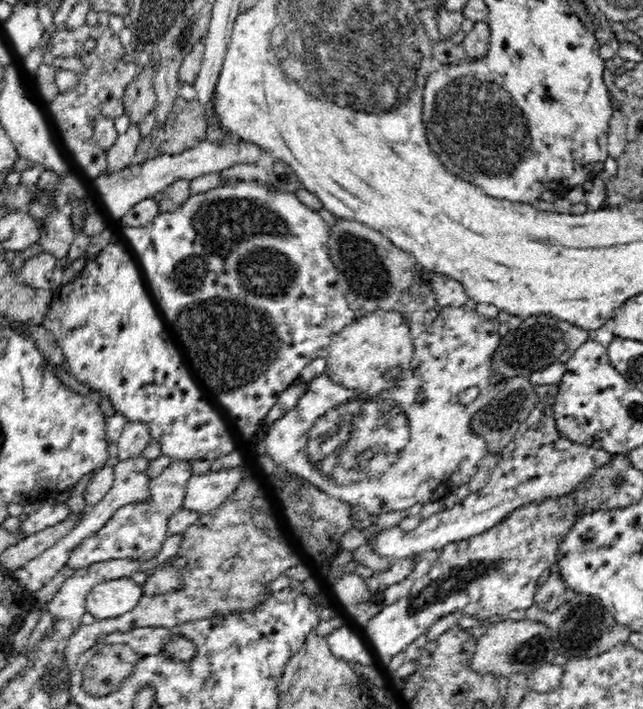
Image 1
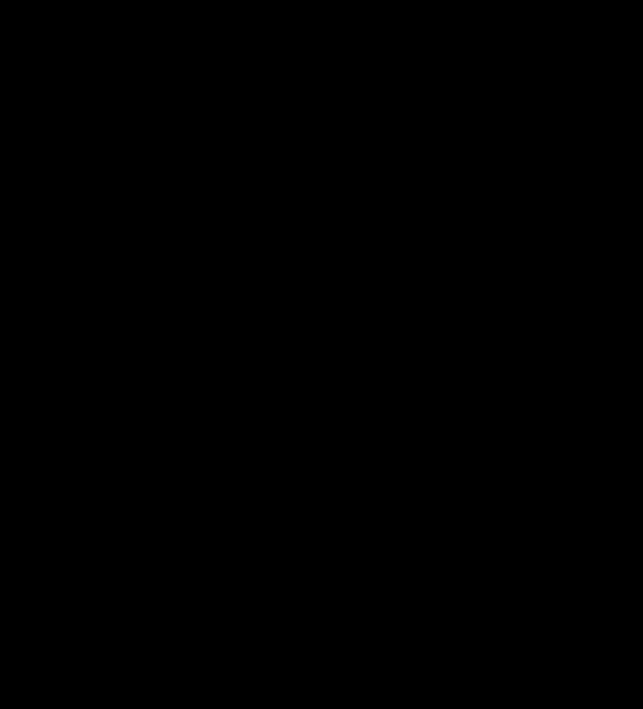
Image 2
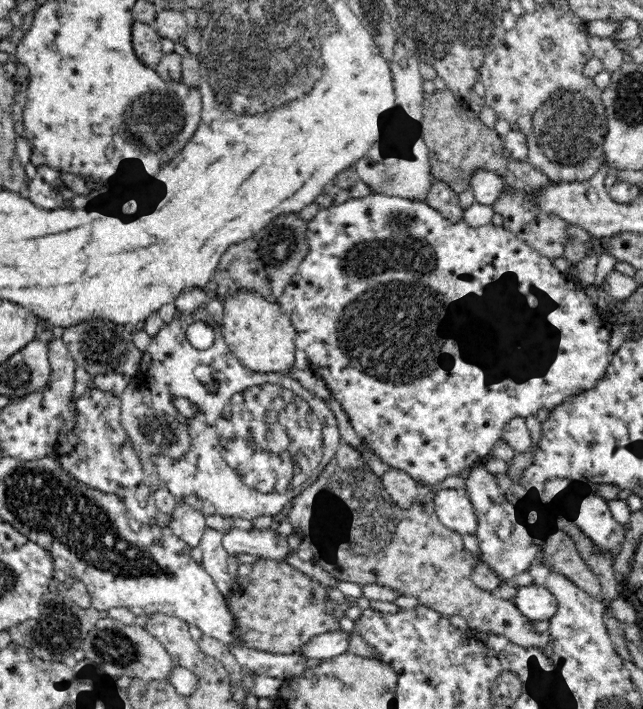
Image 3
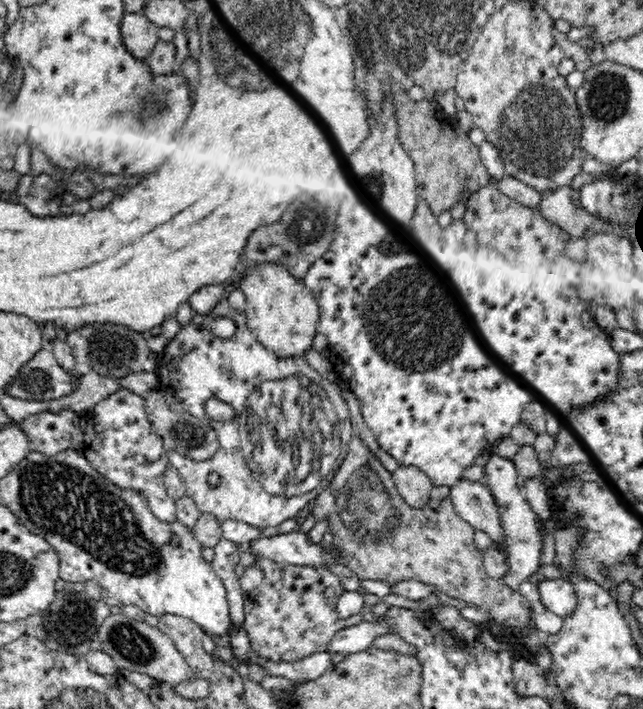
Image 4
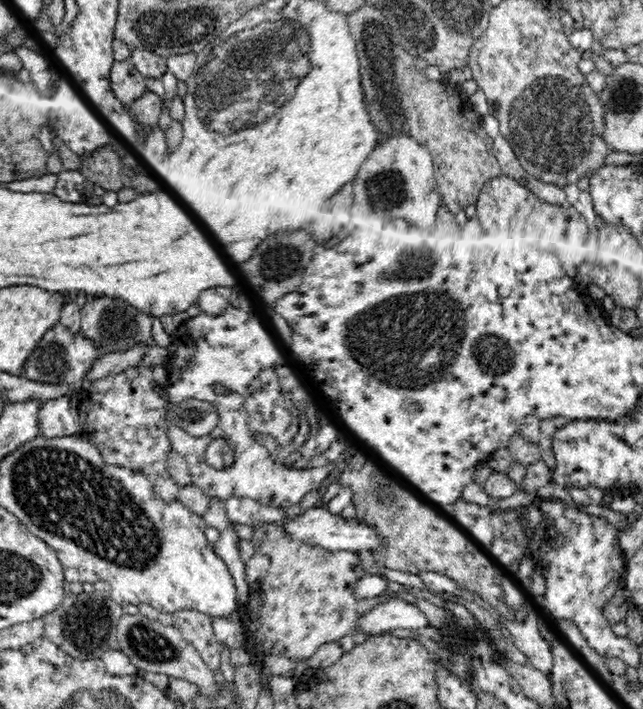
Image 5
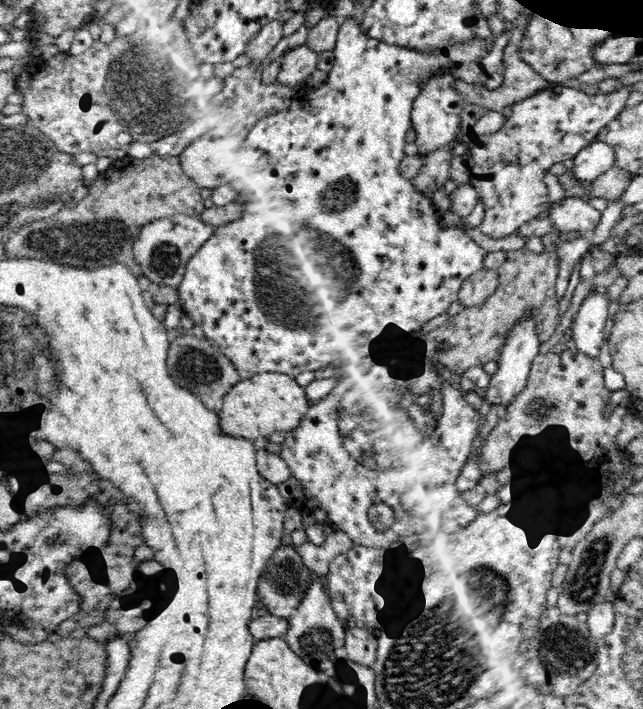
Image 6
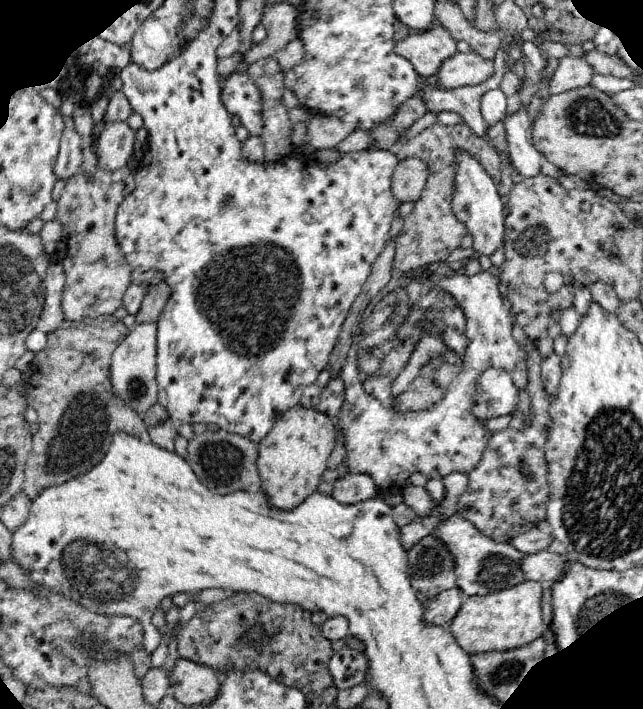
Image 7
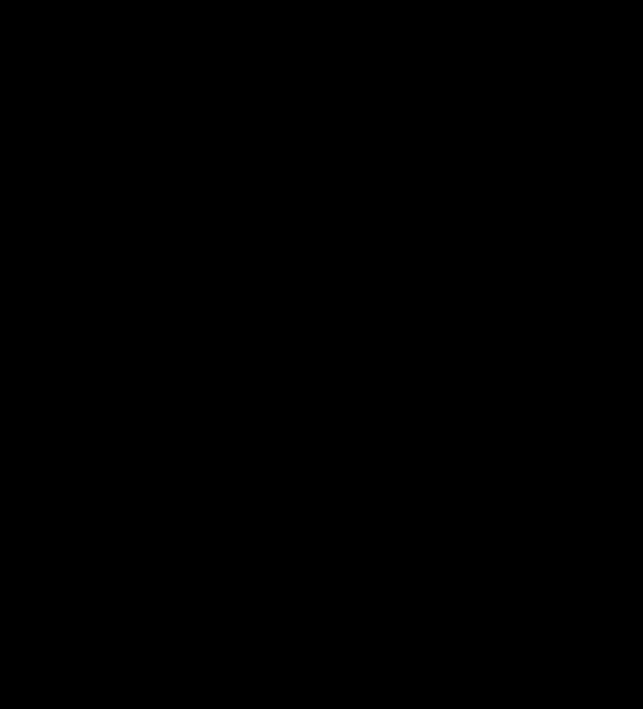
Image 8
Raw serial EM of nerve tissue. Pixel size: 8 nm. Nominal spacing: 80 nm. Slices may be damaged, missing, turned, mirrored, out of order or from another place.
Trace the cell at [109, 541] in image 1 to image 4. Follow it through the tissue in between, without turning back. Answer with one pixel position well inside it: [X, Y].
[524, 546]

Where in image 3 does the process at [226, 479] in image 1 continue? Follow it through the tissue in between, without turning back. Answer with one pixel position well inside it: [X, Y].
[454, 508]

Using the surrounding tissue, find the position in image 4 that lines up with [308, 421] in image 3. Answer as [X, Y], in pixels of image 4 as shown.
[325, 415]

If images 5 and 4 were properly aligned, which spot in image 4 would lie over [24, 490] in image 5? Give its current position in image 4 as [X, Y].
[25, 495]

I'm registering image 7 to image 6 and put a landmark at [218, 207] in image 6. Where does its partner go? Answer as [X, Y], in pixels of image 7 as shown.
[136, 311]

